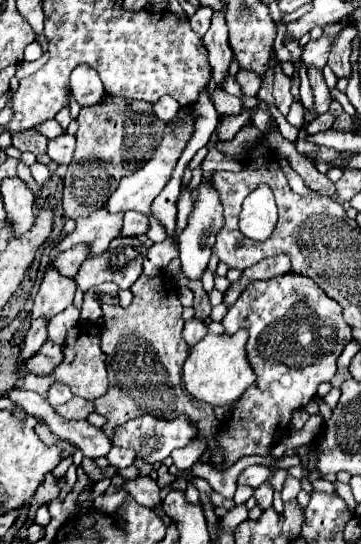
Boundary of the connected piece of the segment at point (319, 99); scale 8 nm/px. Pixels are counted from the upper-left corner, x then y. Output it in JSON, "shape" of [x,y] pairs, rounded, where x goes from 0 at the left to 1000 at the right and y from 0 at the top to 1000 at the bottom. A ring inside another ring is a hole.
{"shape":[[[853,125],[850,138],[853,147],[859,147],[859,158],[870,165],[870,199],[875,199],[881,210],[898,210],[914,199],[920,176],[914,176],[914,169],[903,162],[898,143],[892,143],[892,129],[886,125]]]}

